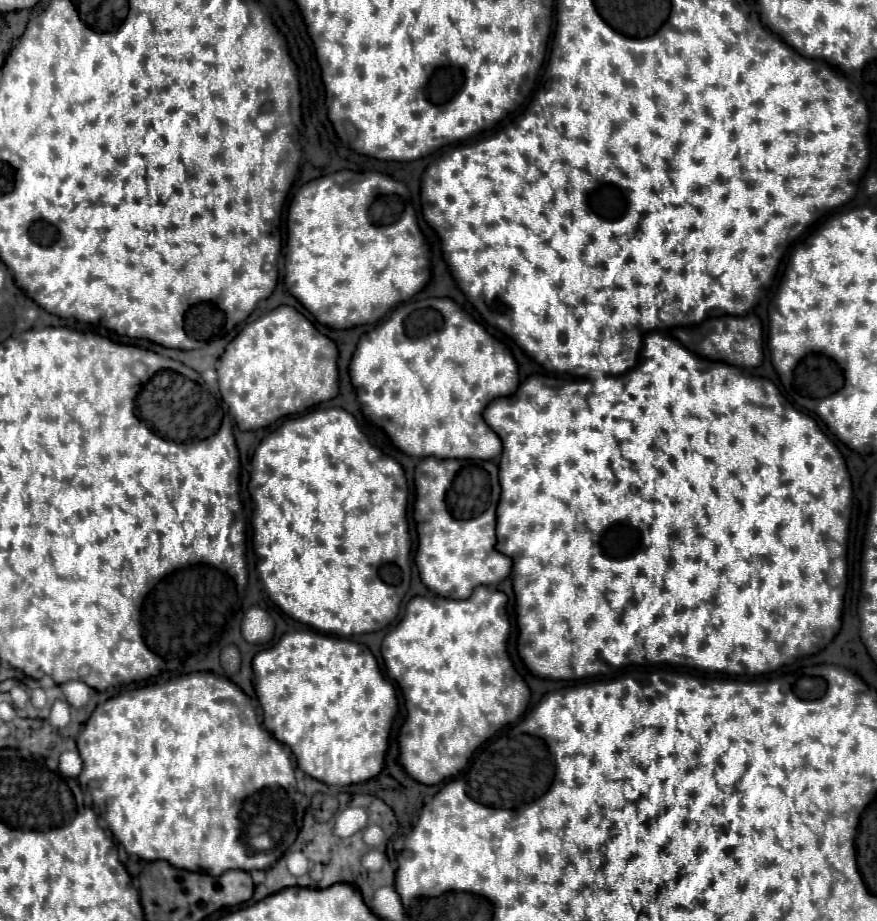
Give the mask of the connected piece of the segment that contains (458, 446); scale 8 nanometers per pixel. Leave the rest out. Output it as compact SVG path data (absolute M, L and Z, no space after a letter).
M425 298L425 300L417 300L417 302L405 302L403 306L397 306L391 316L381 322L379 326L375 326L373 330L369 330L367 334L363 334L359 338L359 344L353 352L353 358L351 358L351 364L349 364L349 378L351 378L351 384L357 392L357 402L361 404L361 412L365 416L365 420L369 424L373 424L375 428L383 430L385 436L391 440L391 444L401 450L403 454L407 456L413 456L413 458L427 458L427 456L435 456L435 458L461 458L461 460L493 460L501 454L501 440L499 436L485 424L481 412L483 408L499 398L499 396L511 396L515 390L517 390L517 384L519 384L519 376L517 376L517 364L511 356L511 352L499 342L495 340L481 324L477 324L471 316L467 316L453 300L449 298Z

